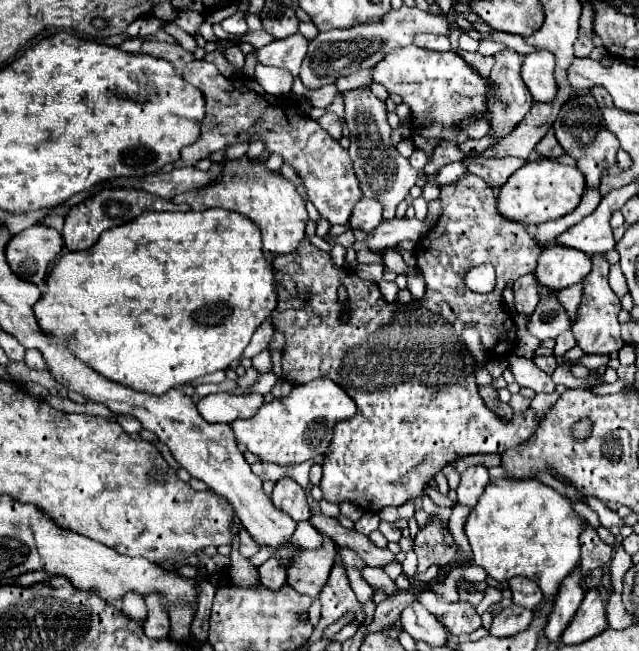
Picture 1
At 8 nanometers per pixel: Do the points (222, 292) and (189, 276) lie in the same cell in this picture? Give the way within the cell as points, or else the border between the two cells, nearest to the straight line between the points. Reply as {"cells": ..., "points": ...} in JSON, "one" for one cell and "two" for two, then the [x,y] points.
{"cells":"one","points":[[223,291],[216,274]]}

